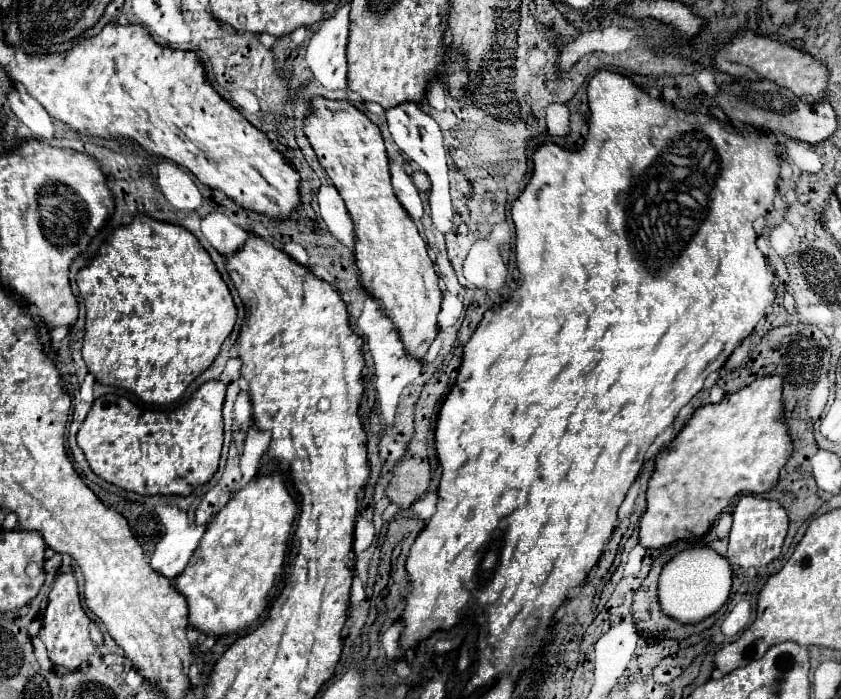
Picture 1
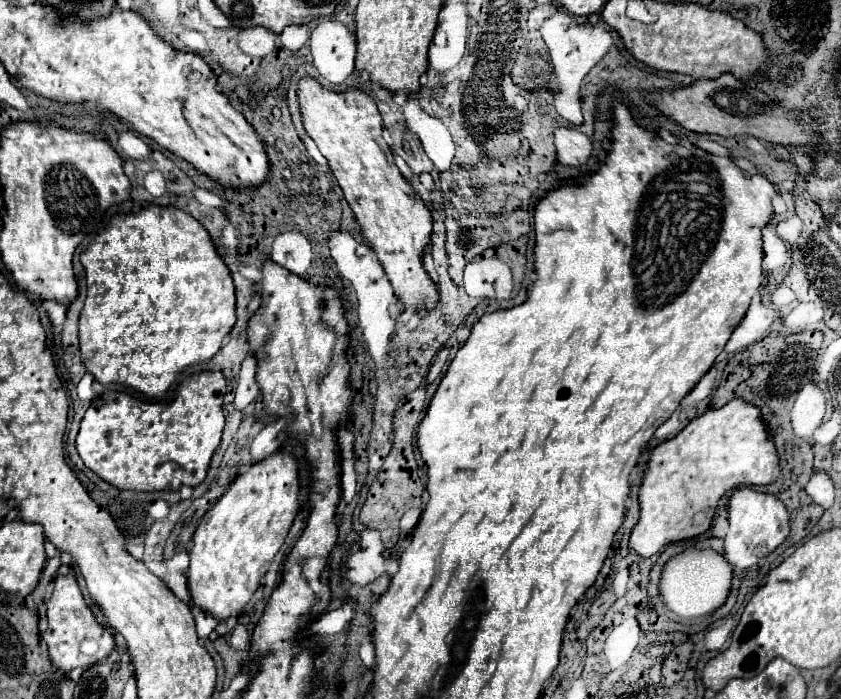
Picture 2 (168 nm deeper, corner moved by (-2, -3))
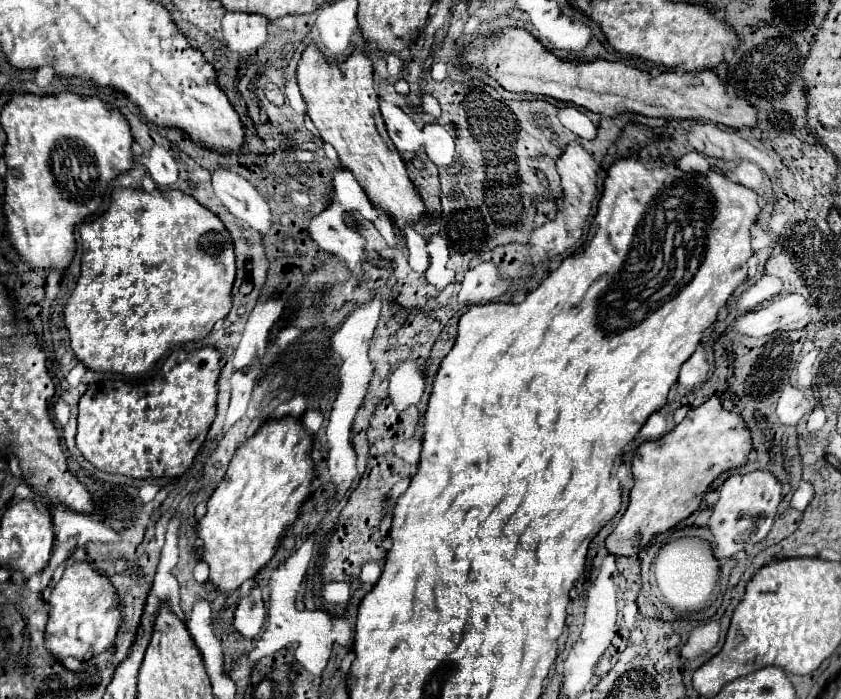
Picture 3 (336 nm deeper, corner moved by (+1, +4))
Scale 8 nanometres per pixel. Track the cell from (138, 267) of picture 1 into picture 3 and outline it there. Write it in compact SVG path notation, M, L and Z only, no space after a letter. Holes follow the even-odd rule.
M119 187L111 195L111 207L107 213L103 213L99 219L87 223L81 227L81 241L83 241L83 257L81 257L81 275L77 279L77 285L63 309L65 317L65 327L69 331L71 339L71 349L75 357L93 371L113 371L129 377L137 375L147 375L153 365L171 349L181 347L183 343L189 341L199 341L207 337L215 325L215 321L223 319L231 311L231 287L235 281L235 253L233 253L233 241L231 235L227 233L223 221L207 211L207 207L199 205L191 195L183 191L161 191L155 189L151 193L143 189L129 189L129 187Z

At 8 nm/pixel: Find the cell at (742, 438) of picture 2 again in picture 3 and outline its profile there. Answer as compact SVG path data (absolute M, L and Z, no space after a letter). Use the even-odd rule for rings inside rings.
M717 397L689 409L685 419L657 441L641 443L631 461L633 489L629 507L605 547L613 555L637 555L657 535L687 519L701 503L703 491L725 471L743 467L751 453L751 435L737 413L721 407Z

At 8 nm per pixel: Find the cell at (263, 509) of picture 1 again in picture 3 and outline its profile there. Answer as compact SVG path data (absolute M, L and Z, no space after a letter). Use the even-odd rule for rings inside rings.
M283 417L283 419L265 421L257 429L257 433L235 451L223 481L217 485L217 489L207 501L205 517L197 525L199 539L203 539L203 551L205 551L203 561L207 561L211 569L209 581L217 587L217 591L231 593L239 589L243 581L257 575L267 565L267 561L275 555L275 547L283 531L291 523L295 523L299 515L299 507L305 503L305 499L311 493L311 481L313 481L311 449L313 449L313 439L303 429L301 419Z

